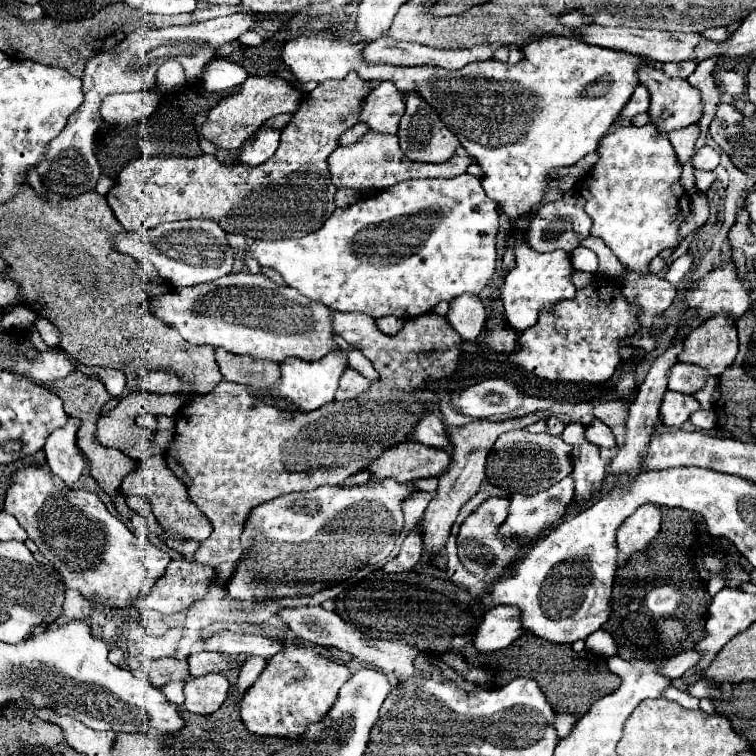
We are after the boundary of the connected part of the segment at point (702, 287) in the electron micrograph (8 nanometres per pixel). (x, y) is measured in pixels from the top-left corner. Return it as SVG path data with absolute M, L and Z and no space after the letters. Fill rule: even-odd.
M723 265L705 275L685 295L691 309L697 309L701 321L715 315L727 315L731 321L749 311L749 283L739 277L737 267Z

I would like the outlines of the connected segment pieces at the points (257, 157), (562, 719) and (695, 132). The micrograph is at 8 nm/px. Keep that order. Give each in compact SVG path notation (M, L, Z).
M259 129L253 137L253 141L245 141L243 147L239 149L239 159L241 163L247 165L261 165L279 147L279 131L277 129Z
M557 713L553 725L555 725L555 729L557 729L559 739L565 739L565 737L573 731L573 727L577 725L577 719L575 719L573 715L567 715L567 713Z
M697 123L669 133L669 141L671 141L671 145L679 157L679 163L685 163L693 155L693 147L695 147L697 137L699 137L699 125Z

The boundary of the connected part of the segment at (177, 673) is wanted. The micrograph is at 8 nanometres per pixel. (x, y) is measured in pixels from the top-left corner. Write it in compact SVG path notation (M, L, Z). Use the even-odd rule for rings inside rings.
M155 659L147 665L149 671L149 679L153 685L163 687L171 681L183 681L189 679L189 667L187 661L179 661L179 659Z

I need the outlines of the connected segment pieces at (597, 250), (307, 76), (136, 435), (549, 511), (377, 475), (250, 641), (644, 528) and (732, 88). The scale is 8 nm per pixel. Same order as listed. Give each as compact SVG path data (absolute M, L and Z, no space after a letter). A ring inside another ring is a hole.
M589 235L589 239L585 239L585 247L591 249L599 257L599 275L623 275L625 273L625 267L609 251L609 247L605 247L605 243L601 243L601 239Z
M335 29L335 31L319 31L319 33L313 33L313 35L301 35L301 37L297 37L297 39L293 39L293 41L289 41L287 45L285 45L285 49L283 49L283 53L281 53L281 59L285 61L285 65L293 71L293 75L297 77L298 85L295 87L298 91L302 94L304 93L304 85L307 81L327 81L327 79L343 79L351 69L353 71L357 71L359 73L359 77L361 79L367 79L367 81L393 81L395 85L397 85L397 89L401 89L401 93L409 93L409 91L419 91L419 95L439 113L439 117L443 119L443 123L449 127L449 131L453 131L455 133L455 137L459 139L459 143L467 149L467 153L469 153L469 157L473 157L481 167L483 167L483 171L485 171L485 177L481 179L481 183L483 183L483 189L485 189L485 193L491 197L491 199L495 199L501 207L503 207L503 211L505 211L505 215L509 217L509 219L519 219L519 217L527 217L527 215L531 215L531 209L543 199L543 195L545 195L545 191L547 191L547 185L549 185L549 177L547 177L547 173L551 171L551 169L555 169L555 167L569 167L569 165L575 165L581 157L585 157L587 153L593 153L595 149L597 149L597 143L599 143L599 139L609 131L609 127L617 121L617 117L619 117L619 113L623 111L623 107L627 105L627 101L631 99L631 95L633 95L633 91L635 91L635 87L639 85L639 75L637 75L637 69L641 67L641 65L651 65L649 61L645 61L643 57L639 57L639 55L631 55L631 53L621 53L621 51L613 51L613 49L601 49L601 47L595 47L595 45L587 45L587 43L583 43L583 41L577 41L577 39L569 39L569 37L559 37L559 35L543 35L541 39L537 39L537 41L531 41L531 43L527 43L525 47L521 47L521 51L523 51L523 55L525 55L525 61L519 61L519 63L515 63L515 65L511 65L511 63L501 63L501 61L495 61L495 59L491 59L491 61L479 61L479 63L471 63L471 65L465 65L463 69L459 69L459 71L447 71L445 69L445 75L443 75L443 69L439 69L439 67L401 67L401 65L369 65L365 59L363 59L363 55L361 55L361 49L357 47L357 43L355 43L355 39L351 39L351 35L347 35L347 33L343 33L343 31L339 31L339 29Z
M127 395L125 399L119 401L119 405L113 409L111 415L99 417L97 421L97 439L101 445L105 447L115 447L121 453L129 455L131 459L139 459L139 461L147 461L153 455L161 455L161 449L155 445L155 433L151 433L149 429L143 429L137 425L137 415L141 415L143 411L149 411L153 415L175 415L179 411L181 399L173 397L173 395Z
M565 477L553 487L535 495L511 495L511 509L507 521L501 525L501 535L521 535L523 543L539 535L545 527L555 525L559 513L567 509L573 499L573 479Z
M407 441L403 443L401 447L395 445L387 451L383 451L383 455L379 459L375 459L369 469L373 471L373 481L381 481L381 479L395 479L395 481L401 481L401 483L407 483L407 481L415 481L415 479L423 479L423 477L439 477L447 471L451 463L451 453L449 451L443 451L443 449L433 449L433 447L425 447L421 443L415 443L415 441Z
M223 631L221 635L205 639L203 643L207 651L219 651L227 655L259 655L263 659L271 659L273 655L285 649L285 645L279 639L241 635L241 633L231 633L231 631Z
M643 505L633 515L629 515L617 531L617 547L623 557L629 557L655 539L661 527L661 511L655 505Z
M719 67L715 73L713 73L713 79L715 79L715 85L721 93L729 93L729 97L737 97L743 93L745 89L745 77L735 73L735 71L729 71L725 67Z

